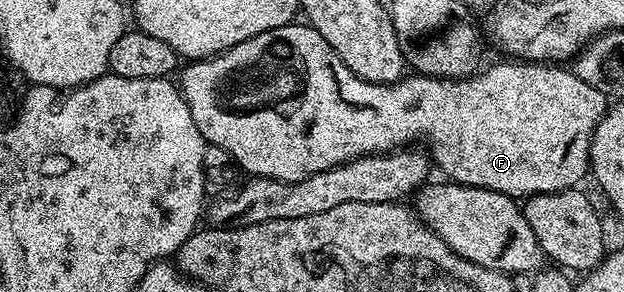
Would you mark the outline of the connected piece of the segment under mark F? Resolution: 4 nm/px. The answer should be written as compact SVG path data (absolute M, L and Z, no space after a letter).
M294 22L279 26L275 30L267 30L255 38L247 38L247 42L239 42L226 52L219 53L218 56L186 63L179 72L179 77L181 76L179 87L181 95L184 96L191 110L191 118L195 118L195 126L199 126L206 142L215 146L223 146L223 150L231 154L233 163L238 169L242 173L249 172L245 174L253 178L262 176L268 180L299 182L303 178L311 178L311 174L319 174L328 168L348 164L349 161L357 160L362 156L388 154L394 150L404 149L412 145L414 143L412 140L418 136L419 139L429 143L427 152L432 163L436 167L438 164L449 175L446 177L454 184L495 190L499 194L507 194L514 198L528 198L548 192L564 192L567 188L578 187L582 183L580 180L590 171L589 147L593 141L593 131L597 129L597 123L605 117L607 111L605 93L595 90L595 86L587 86L587 82L583 82L565 66L550 66L545 62L505 63L509 64L493 64L489 69L486 67L474 75L465 77L464 80L438 80L436 76L409 74L398 80L396 84L376 84L367 82L351 70L347 70L343 58L339 58L339 54L331 50L331 46L325 41L323 34L319 34L319 30L309 27L305 22Z

